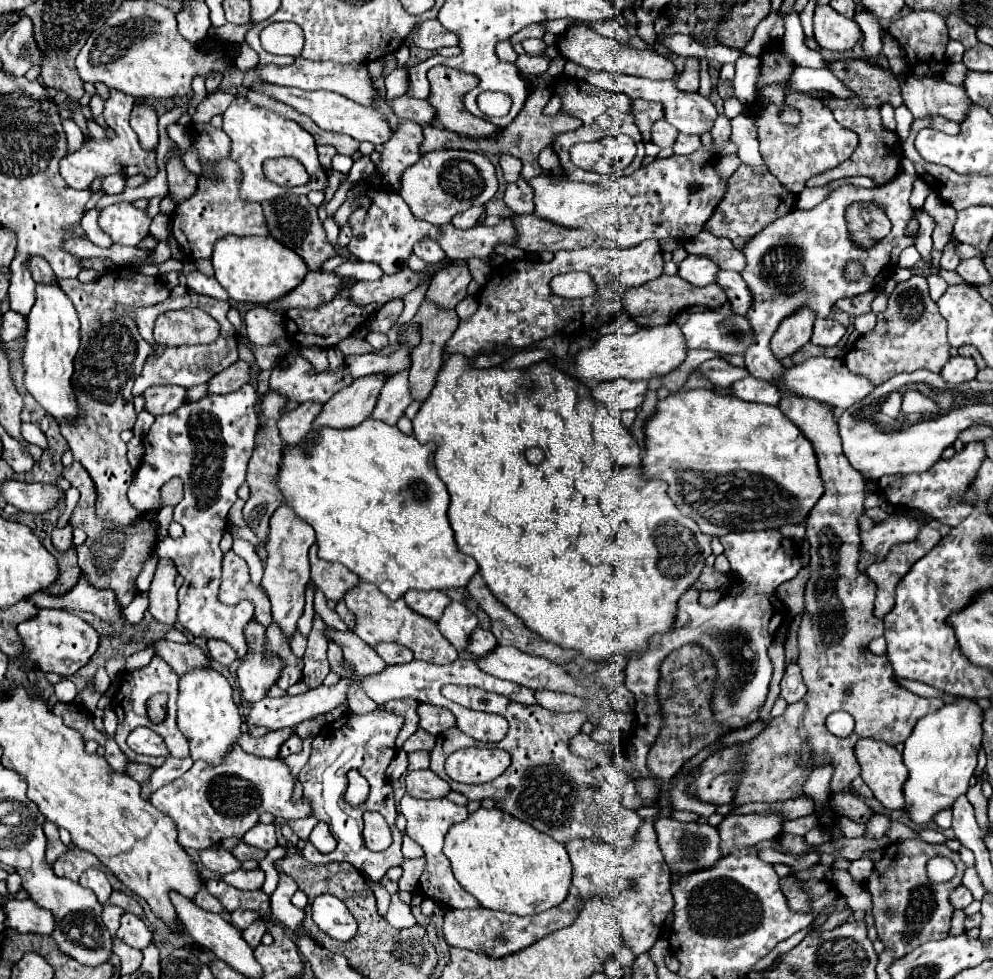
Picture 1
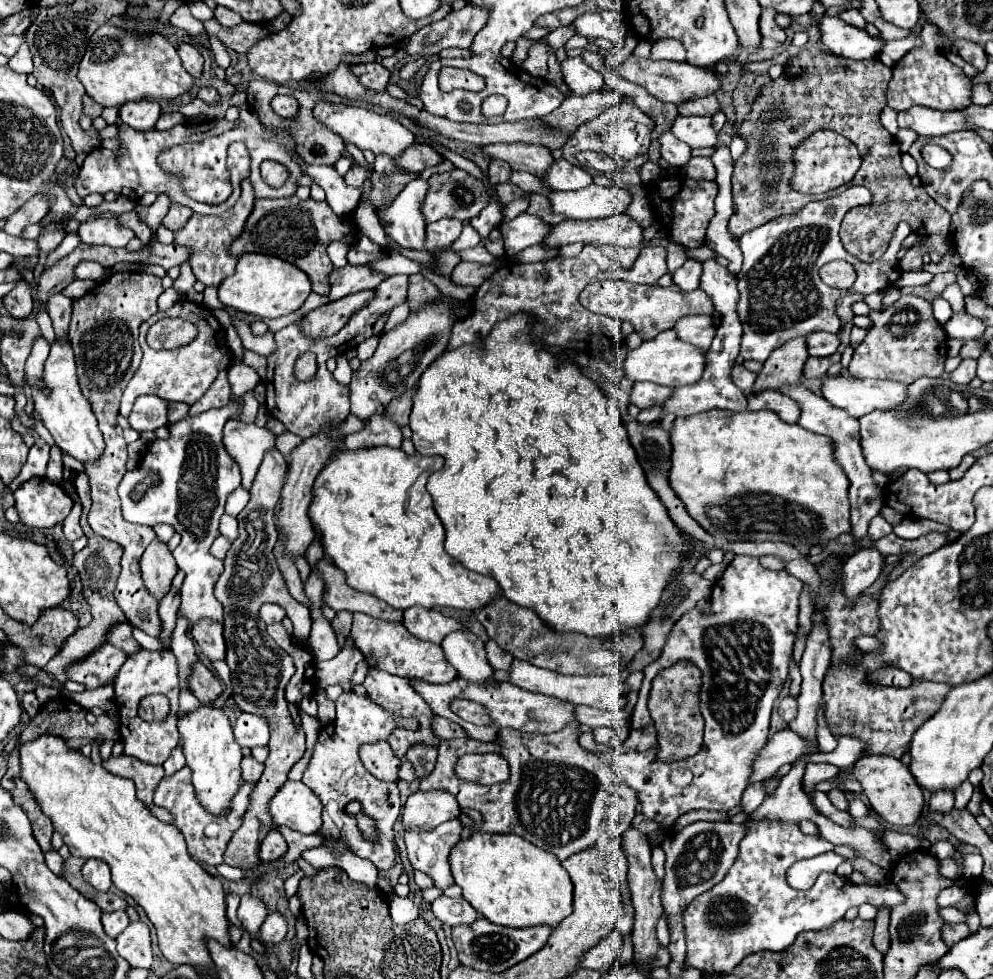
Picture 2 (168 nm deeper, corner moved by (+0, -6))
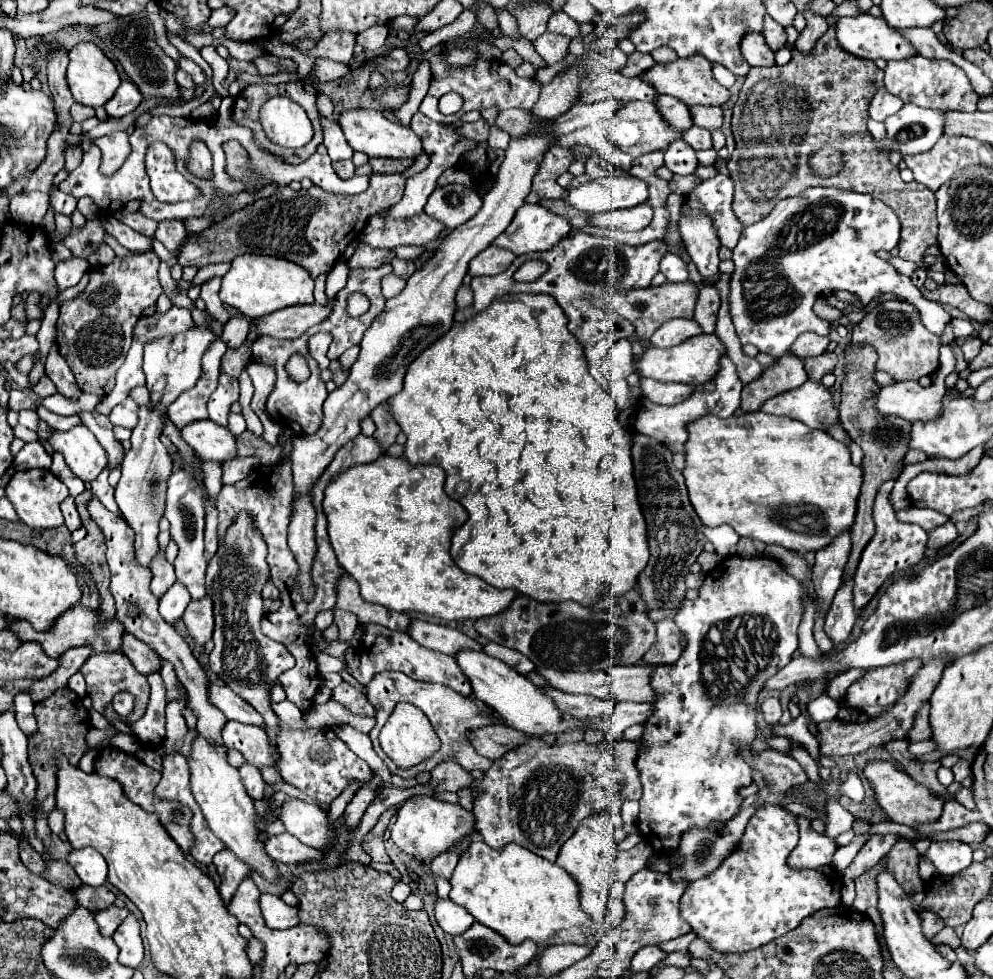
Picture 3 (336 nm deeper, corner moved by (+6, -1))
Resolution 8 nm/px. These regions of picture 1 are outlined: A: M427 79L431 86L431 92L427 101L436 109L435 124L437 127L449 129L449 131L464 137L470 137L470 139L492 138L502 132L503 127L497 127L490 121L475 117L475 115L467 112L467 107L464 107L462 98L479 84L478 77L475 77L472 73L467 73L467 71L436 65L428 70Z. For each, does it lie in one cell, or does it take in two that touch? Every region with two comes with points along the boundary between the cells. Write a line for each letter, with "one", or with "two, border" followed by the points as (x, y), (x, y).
A: one

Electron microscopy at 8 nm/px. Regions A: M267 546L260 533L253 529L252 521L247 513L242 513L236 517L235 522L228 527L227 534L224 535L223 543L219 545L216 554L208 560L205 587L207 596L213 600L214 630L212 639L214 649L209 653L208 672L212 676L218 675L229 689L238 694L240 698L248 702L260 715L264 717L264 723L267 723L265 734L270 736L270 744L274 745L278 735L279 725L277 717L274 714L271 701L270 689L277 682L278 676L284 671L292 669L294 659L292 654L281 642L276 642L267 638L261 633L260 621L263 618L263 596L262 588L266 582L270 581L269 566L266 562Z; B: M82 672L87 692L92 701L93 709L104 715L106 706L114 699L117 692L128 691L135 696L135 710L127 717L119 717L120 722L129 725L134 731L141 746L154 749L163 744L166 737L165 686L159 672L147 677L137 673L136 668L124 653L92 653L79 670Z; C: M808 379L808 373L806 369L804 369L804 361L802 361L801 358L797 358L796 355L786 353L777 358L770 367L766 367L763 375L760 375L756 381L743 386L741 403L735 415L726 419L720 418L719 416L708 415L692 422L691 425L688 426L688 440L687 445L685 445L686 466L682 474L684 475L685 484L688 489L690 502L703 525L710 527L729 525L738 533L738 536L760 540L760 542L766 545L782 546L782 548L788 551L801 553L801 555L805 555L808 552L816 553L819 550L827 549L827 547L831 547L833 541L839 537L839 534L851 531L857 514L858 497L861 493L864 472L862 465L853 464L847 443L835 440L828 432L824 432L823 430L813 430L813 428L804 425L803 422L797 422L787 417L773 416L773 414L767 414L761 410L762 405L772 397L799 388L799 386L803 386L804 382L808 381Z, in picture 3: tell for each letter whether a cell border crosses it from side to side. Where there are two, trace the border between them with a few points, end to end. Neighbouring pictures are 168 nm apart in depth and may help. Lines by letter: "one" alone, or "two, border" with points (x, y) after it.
A: one
B: two, border (147, 677), (150, 692), (145, 711), (130, 726)
C: two, border (760, 410), (747, 413), (735, 415)

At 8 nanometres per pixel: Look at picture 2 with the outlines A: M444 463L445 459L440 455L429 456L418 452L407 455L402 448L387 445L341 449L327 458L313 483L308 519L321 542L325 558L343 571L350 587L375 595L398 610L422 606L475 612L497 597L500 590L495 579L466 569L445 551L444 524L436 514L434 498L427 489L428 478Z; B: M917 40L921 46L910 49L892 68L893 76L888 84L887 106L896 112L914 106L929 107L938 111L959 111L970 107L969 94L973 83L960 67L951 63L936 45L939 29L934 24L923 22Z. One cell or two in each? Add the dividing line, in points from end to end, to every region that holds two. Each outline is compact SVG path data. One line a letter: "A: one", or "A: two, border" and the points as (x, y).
A: one
B: one

